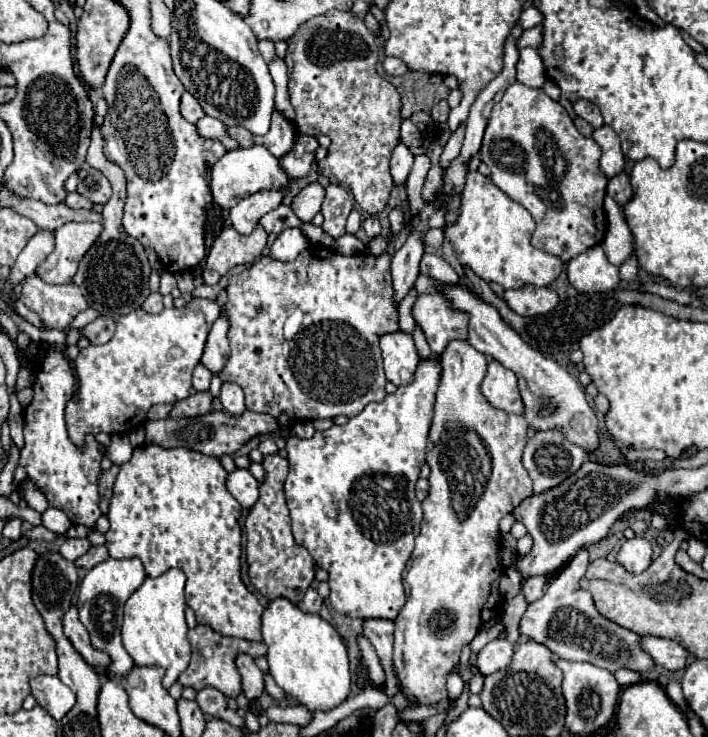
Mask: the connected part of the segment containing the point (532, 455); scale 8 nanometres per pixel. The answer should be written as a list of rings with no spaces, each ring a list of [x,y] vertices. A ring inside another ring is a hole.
[[[537,431],[525,445],[525,455],[523,455],[523,465],[529,471],[529,477],[533,479],[533,493],[547,491],[549,487],[555,487],[557,483],[565,481],[569,475],[573,475],[587,459],[587,453],[569,443],[561,431]]]

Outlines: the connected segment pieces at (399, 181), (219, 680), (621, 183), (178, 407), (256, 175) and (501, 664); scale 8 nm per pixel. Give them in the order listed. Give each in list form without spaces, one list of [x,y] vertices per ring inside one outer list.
[[[399,143],[395,147],[395,151],[393,151],[393,157],[391,157],[391,177],[393,177],[393,183],[395,185],[405,185],[411,167],[413,167],[413,155],[411,155],[411,151],[403,143]]]
[[[197,625],[189,629],[189,643],[193,647],[191,663],[189,667],[179,675],[179,681],[183,687],[193,687],[193,689],[203,689],[207,685],[219,689],[225,697],[237,697],[241,693],[241,675],[235,667],[235,657],[239,653],[249,653],[251,657],[265,655],[267,647],[265,643],[257,641],[245,641],[245,639],[235,639],[235,637],[225,637],[217,631],[213,631],[209,625]]]
[[[621,171],[619,175],[611,177],[609,185],[607,185],[607,193],[623,207],[633,195],[633,189],[631,189],[631,183],[629,183],[629,175],[625,171]]]
[[[199,391],[189,395],[187,399],[179,401],[173,405],[173,411],[169,413],[171,419],[181,419],[181,417],[199,417],[211,411],[211,403],[213,403],[213,395],[211,391]]]
[[[253,145],[249,149],[231,149],[227,151],[213,167],[211,167],[211,193],[213,199],[219,207],[231,209],[243,197],[257,193],[261,189],[273,189],[273,187],[283,187],[287,183],[287,175],[281,171],[279,161],[263,147],[263,145]]]
[[[493,639],[477,655],[479,673],[491,675],[499,669],[507,669],[511,665],[511,657],[513,657],[513,645],[507,639]]]

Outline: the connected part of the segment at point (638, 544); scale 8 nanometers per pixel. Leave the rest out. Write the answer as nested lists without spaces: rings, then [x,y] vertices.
[[[633,537],[631,541],[625,541],[617,561],[631,573],[643,573],[653,563],[653,547],[651,541],[643,537]]]

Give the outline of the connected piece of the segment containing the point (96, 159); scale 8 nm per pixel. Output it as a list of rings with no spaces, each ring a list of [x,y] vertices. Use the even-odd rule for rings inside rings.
[[[93,123],[87,163],[91,167],[97,167],[111,181],[113,195],[103,207],[103,231],[99,239],[93,243],[93,247],[79,261],[79,269],[77,269],[77,275],[73,277],[73,283],[77,283],[81,291],[85,291],[85,297],[89,299],[89,307],[101,311],[103,315],[121,317],[121,315],[127,315],[129,311],[139,309],[143,301],[147,299],[151,265],[147,261],[143,245],[137,239],[129,237],[121,225],[123,205],[125,205],[125,175],[117,163],[109,161],[103,155],[103,133],[97,123]]]

